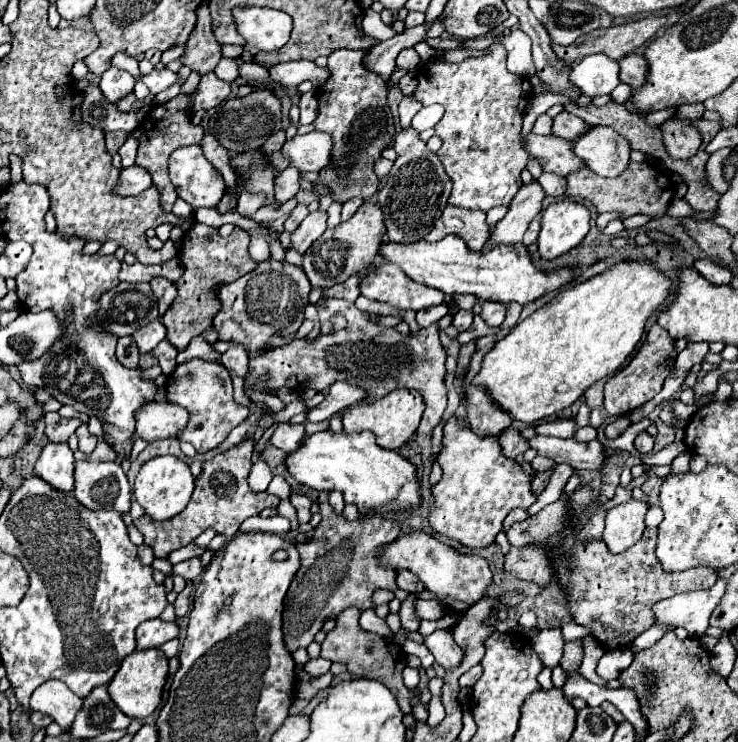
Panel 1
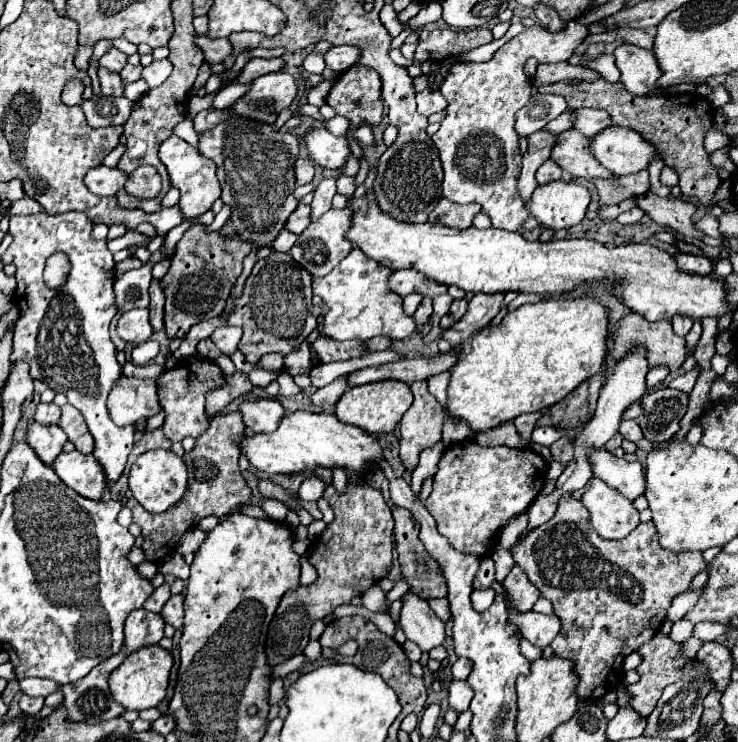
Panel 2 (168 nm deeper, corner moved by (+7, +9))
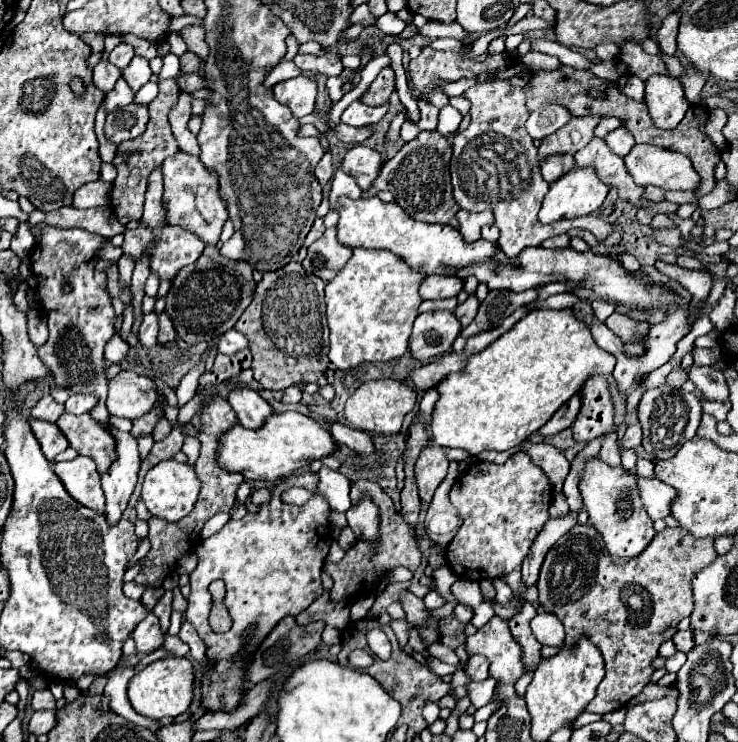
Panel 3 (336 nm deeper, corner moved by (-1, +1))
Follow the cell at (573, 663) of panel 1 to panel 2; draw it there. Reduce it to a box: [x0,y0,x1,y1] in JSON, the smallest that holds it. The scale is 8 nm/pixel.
[512,494,706,700]

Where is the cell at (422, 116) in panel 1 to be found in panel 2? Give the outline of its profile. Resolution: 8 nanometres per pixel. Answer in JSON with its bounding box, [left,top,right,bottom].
[416,86,448,116]

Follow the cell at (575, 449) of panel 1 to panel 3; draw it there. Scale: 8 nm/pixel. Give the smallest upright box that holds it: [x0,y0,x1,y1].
[636,476,676,520]

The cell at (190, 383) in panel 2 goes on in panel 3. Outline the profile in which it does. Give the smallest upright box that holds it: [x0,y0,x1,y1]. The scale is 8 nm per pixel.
[182,440,200,466]

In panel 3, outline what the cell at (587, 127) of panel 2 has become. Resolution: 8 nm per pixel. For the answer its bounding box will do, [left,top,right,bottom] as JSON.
[604,126,634,156]

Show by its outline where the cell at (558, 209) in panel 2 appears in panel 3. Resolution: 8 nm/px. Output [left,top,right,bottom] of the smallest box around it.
[538,166,608,224]

